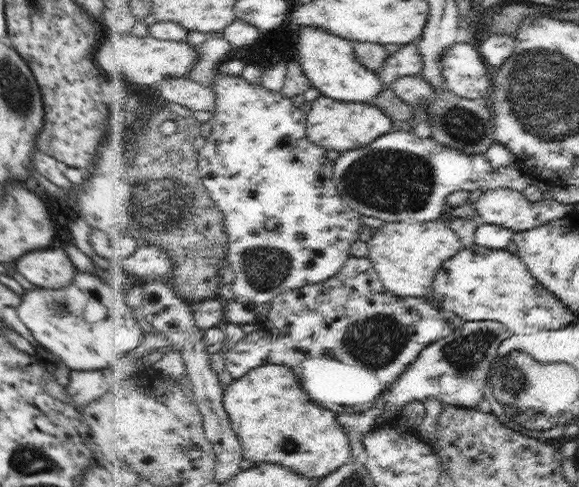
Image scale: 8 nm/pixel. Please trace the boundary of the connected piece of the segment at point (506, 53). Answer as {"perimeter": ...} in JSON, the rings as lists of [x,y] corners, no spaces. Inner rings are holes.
{"perimeter":[[[501,34],[490,36],[478,46],[491,72],[498,74],[506,65],[506,61],[516,54],[519,41],[510,35]]]}

